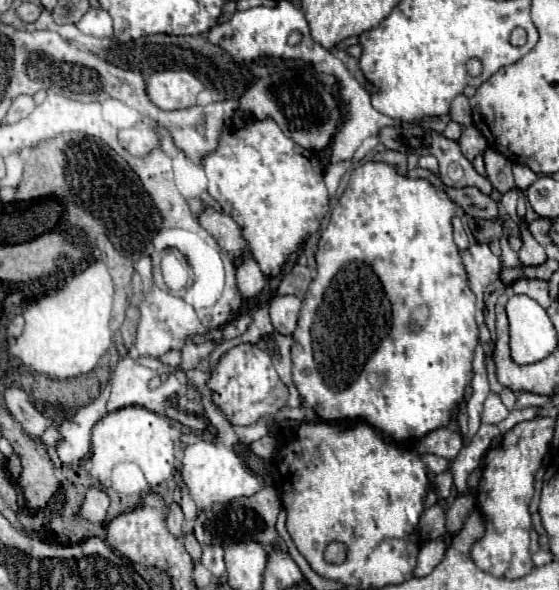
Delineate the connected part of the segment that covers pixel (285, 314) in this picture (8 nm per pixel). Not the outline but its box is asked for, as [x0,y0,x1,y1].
[270,296,302,334]

